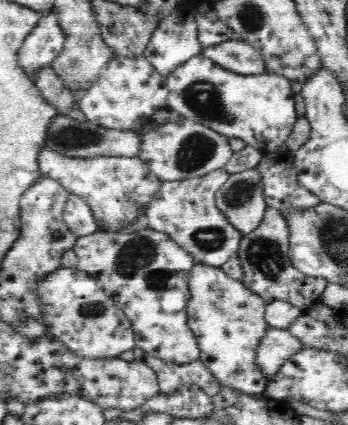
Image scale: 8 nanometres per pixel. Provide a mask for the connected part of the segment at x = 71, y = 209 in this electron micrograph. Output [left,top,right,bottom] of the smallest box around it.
[64,193,98,236]

